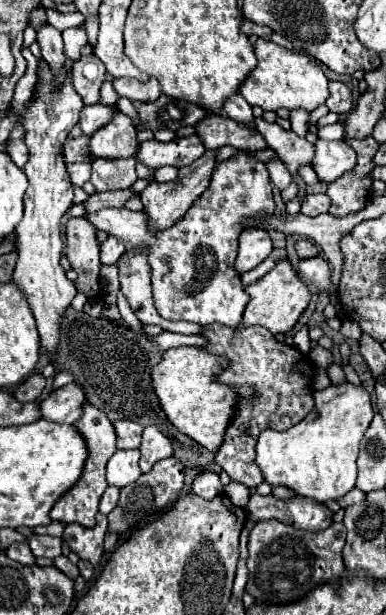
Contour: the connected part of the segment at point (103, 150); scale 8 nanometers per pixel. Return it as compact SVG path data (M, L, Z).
M116 111L112 121L100 127L90 137L90 153L94 157L132 157L138 149L136 131L132 119L122 111Z

